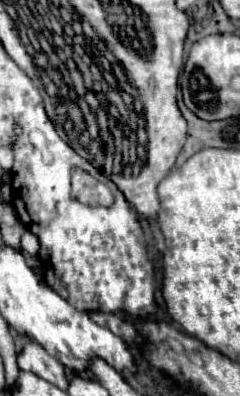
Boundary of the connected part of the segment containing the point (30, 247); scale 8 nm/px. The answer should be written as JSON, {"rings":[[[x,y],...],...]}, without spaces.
{"rings":[[[25,230],[25,234],[21,236],[21,250],[23,250],[25,254],[31,254],[31,256],[37,256],[37,252],[39,252],[37,236],[31,234],[29,230]]]}

